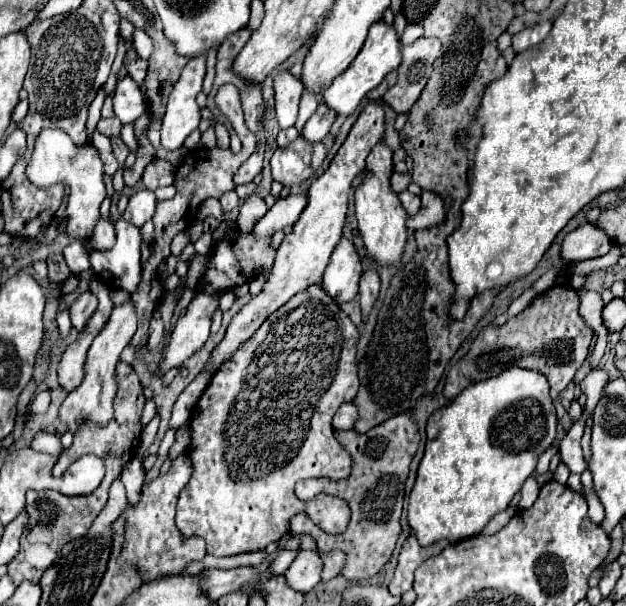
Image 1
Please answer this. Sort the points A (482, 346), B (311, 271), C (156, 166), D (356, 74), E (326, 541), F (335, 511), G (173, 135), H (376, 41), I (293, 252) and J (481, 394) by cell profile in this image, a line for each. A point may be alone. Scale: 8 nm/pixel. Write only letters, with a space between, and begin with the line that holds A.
A
B I
C
D H
E
F
G
J

